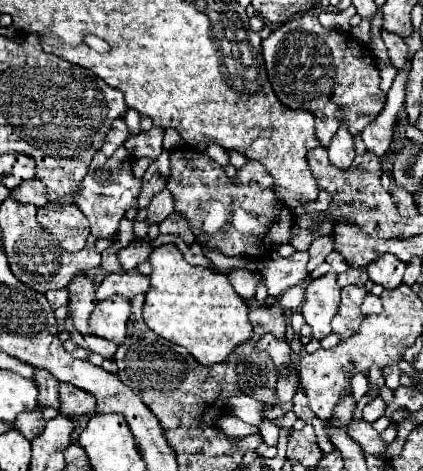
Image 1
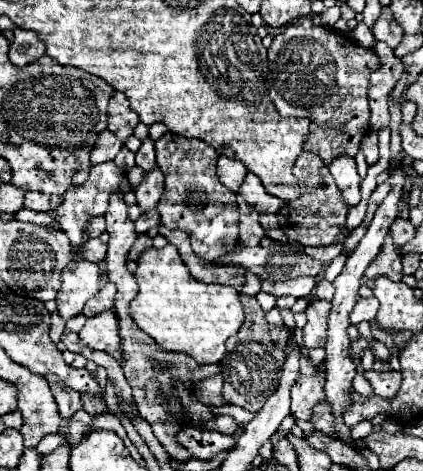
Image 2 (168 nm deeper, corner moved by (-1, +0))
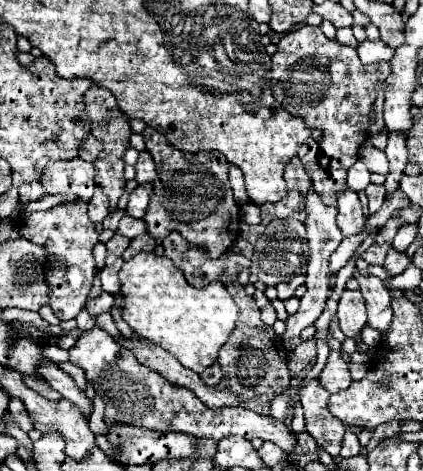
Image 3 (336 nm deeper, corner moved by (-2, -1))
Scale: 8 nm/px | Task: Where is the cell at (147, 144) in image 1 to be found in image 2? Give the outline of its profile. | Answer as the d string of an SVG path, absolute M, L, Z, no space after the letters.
M146 138L136 152L136 164L144 168L144 172L150 172L156 166L156 150L154 150L154 140Z

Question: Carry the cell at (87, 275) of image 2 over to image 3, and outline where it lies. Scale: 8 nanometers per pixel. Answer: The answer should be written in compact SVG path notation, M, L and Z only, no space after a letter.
M67 201L61 205L55 205L47 211L35 211L35 213L21 213L15 221L19 227L19 235L25 237L31 243L41 243L45 247L47 259L43 265L47 265L43 277L49 285L49 307L59 319L75 319L77 313L85 307L91 281L97 273L95 261L93 261L93 247L99 241L99 233L93 229L93 223L87 217L87 203L85 201Z

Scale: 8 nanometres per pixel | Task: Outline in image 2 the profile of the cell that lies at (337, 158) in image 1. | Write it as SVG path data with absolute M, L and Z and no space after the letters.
M338 156L330 162L330 172L334 176L334 182L342 190L344 200L348 206L356 206L360 202L360 176L356 170L356 162L352 156Z

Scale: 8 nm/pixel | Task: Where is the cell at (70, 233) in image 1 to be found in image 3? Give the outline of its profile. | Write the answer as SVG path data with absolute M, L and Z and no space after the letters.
M25 183L25 185L19 187L19 199L21 199L21 203L37 201L43 193L45 193L45 191L43 191L41 183Z

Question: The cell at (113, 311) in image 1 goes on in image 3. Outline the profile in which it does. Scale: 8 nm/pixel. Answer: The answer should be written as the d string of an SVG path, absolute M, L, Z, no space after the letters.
M99 327L85 331L77 339L77 343L69 351L69 361L85 371L87 383L93 385L93 391L105 401L103 421L109 429L115 429L119 425L135 425L163 433L175 431L189 433L193 437L213 437L215 441L221 441L231 435L241 435L245 439L259 437L263 441L279 445L285 453L295 451L295 433L289 431L285 423L273 417L259 417L257 413L247 409L205 407L193 391L179 385L171 385L159 373L139 365L129 349L117 345L113 337Z

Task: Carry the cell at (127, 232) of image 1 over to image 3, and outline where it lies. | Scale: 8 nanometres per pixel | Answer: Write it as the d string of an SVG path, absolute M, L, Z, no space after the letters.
M93 85L85 95L83 95L83 103L85 103L85 113L81 115L79 121L89 121L91 123L91 135L95 139L99 139L103 143L103 151L99 153L99 157L93 161L93 167L95 167L95 185L101 187L109 201L111 201L111 211L117 209L117 201L119 197L123 195L125 191L125 179L123 179L123 169L125 169L125 163L123 163L123 155L125 151L129 149L129 137L131 137L131 129L129 129L129 123L127 123L127 117L123 117L123 111L117 107L115 103L115 97L105 91L103 87L97 87Z

